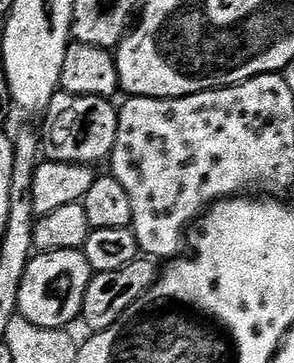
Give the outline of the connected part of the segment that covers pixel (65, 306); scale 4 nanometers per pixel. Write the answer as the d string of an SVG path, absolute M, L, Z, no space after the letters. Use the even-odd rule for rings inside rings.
M83 251L37 252L22 275L22 287L18 291L19 316L30 323L47 329L64 329L72 320L77 320L82 311L82 299L92 278L92 268Z

